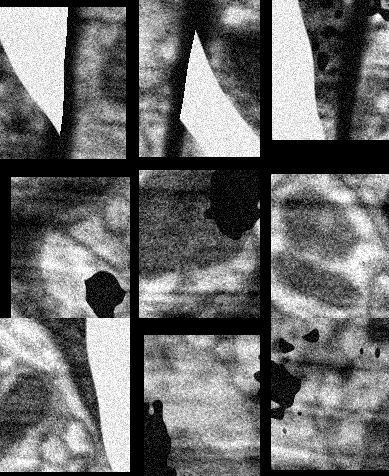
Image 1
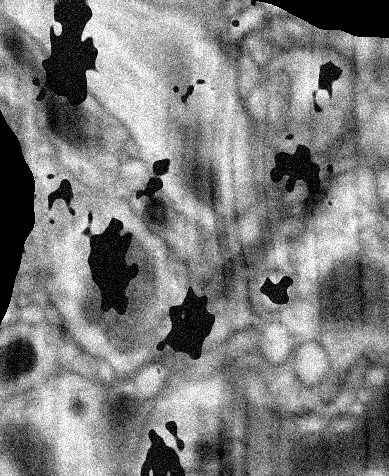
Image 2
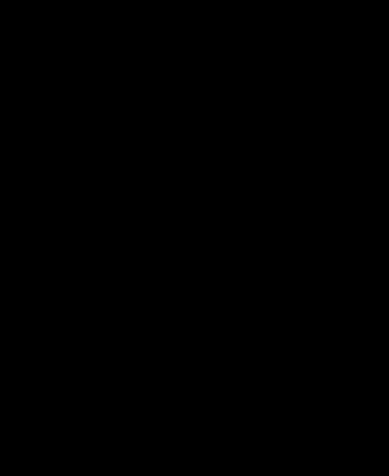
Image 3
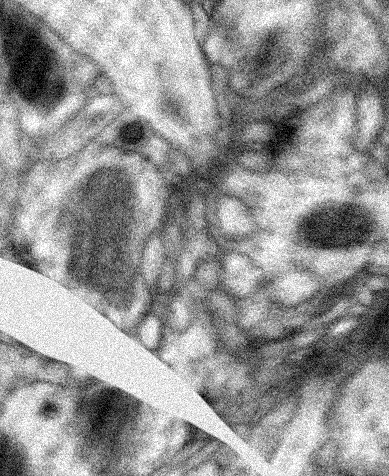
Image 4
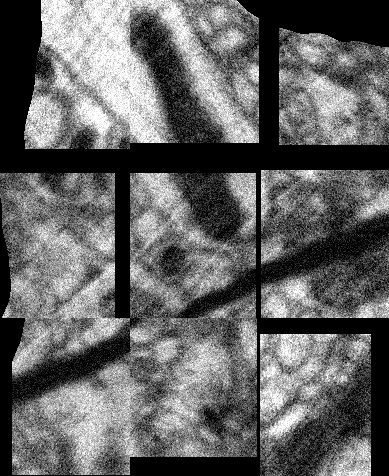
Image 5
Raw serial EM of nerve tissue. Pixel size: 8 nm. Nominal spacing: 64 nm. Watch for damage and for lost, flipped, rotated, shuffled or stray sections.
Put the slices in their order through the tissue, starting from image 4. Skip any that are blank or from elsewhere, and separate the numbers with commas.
4, 2, 5, 1

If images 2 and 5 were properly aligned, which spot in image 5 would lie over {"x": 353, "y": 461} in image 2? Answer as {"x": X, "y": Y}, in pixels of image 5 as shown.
{"x": 345, "y": 431}

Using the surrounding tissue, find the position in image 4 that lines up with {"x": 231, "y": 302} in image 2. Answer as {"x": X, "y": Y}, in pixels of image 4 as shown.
{"x": 191, "y": 217}

